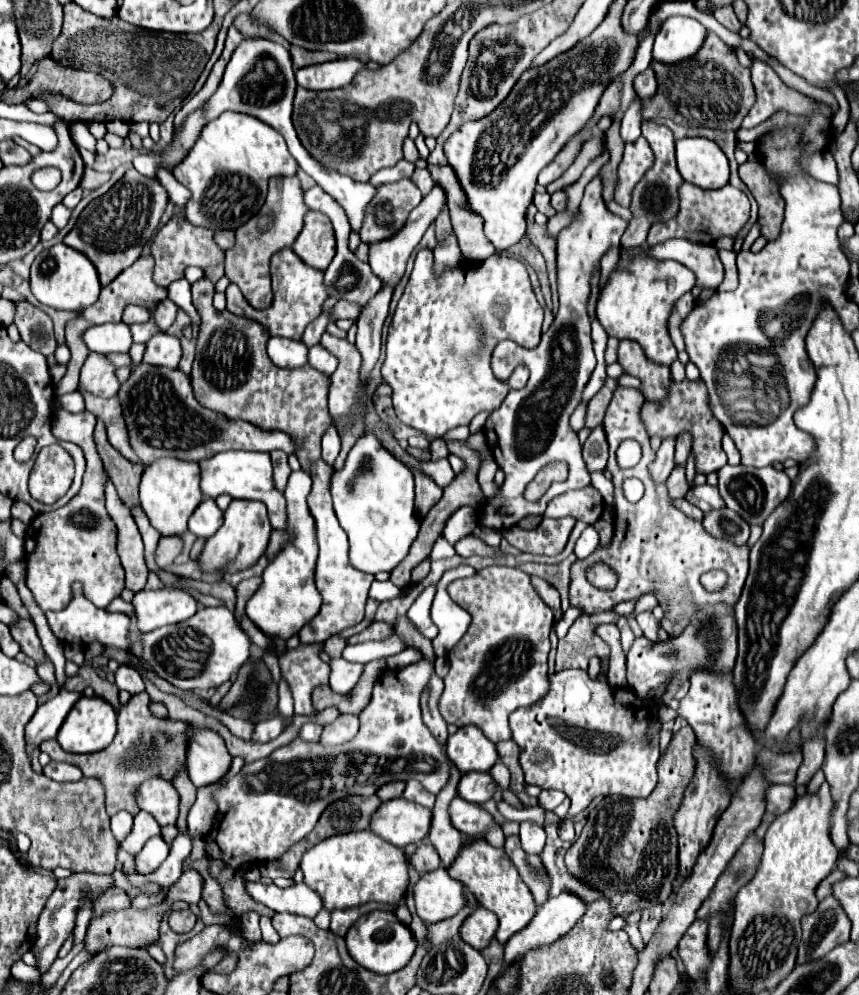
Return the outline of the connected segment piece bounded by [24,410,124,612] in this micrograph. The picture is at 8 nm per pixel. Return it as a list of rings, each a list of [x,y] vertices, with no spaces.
[[[66,410],[54,416],[54,436],[58,440],[68,440],[78,444],[86,456],[86,472],[80,492],[64,506],[54,512],[38,514],[26,530],[26,562],[28,576],[26,586],[30,588],[36,604],[48,610],[64,610],[72,600],[72,584],[80,582],[84,596],[100,608],[106,608],[112,598],[120,596],[124,590],[124,570],[116,554],[116,524],[104,506],[104,490],[108,476],[104,472],[102,460],[96,452],[94,442],[96,418],[90,412],[72,414]]]

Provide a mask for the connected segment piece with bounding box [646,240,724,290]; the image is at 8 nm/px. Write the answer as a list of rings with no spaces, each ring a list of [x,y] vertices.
[[[668,240],[656,248],[648,248],[654,258],[672,258],[690,268],[696,276],[696,286],[700,290],[716,290],[724,278],[724,268],[714,246],[694,244],[688,240]]]

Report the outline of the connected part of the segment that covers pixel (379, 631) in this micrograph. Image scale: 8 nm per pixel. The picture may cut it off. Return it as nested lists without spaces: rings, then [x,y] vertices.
[[[372,622],[366,630],[362,630],[360,634],[348,638],[350,644],[358,644],[358,642],[368,642],[368,640],[386,640],[386,636],[392,636],[394,628],[386,622]]]

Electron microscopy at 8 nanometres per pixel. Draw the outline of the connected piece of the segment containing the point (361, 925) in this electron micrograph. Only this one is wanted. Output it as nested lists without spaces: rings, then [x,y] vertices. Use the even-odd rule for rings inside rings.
[[[374,910],[358,918],[352,924],[352,928],[346,932],[344,940],[346,940],[348,954],[356,960],[356,964],[376,974],[390,974],[390,972],[404,968],[416,950],[416,938],[410,932],[410,928],[404,926],[394,916],[394,912],[386,912],[386,910]]]

